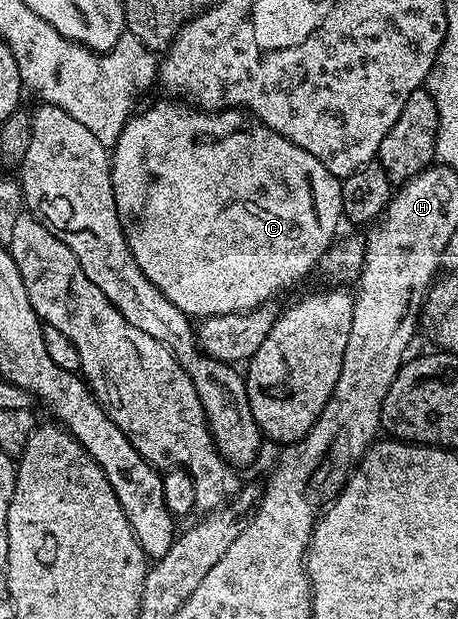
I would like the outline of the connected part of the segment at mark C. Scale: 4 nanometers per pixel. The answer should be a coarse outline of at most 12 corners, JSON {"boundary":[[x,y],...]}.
{"boundary":[[166,100],[110,154],[140,272],[191,319],[267,305],[342,184],[241,108]]}

